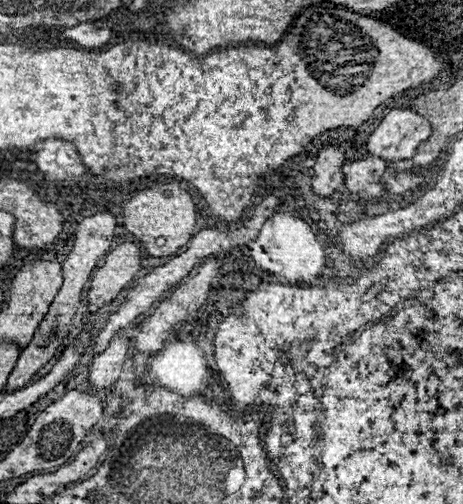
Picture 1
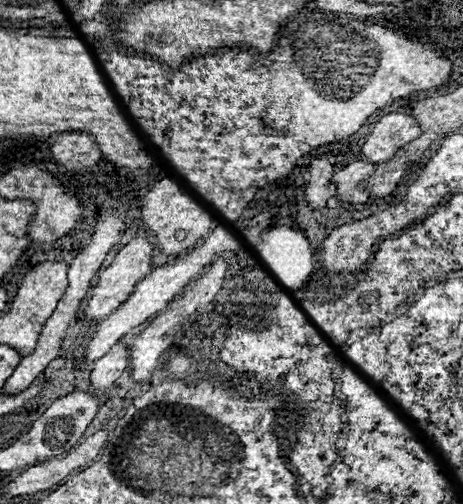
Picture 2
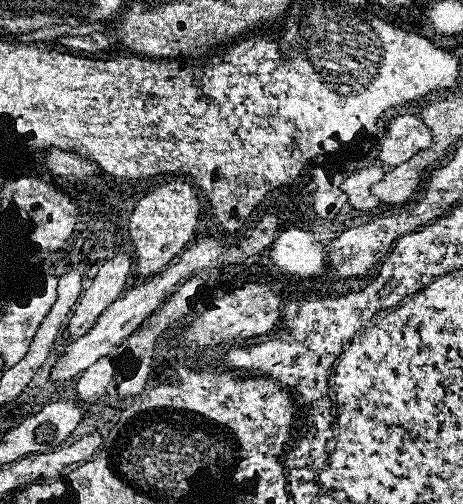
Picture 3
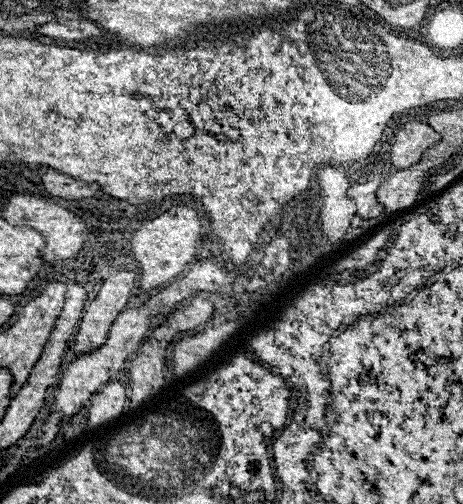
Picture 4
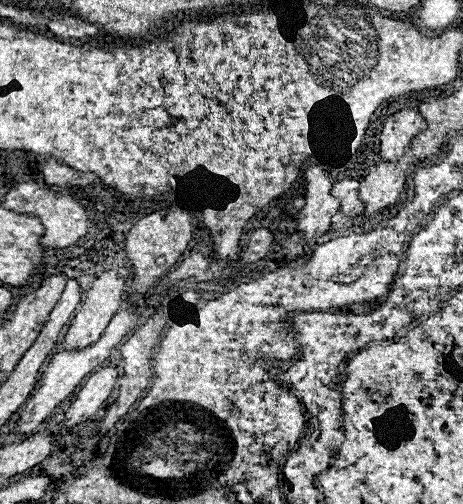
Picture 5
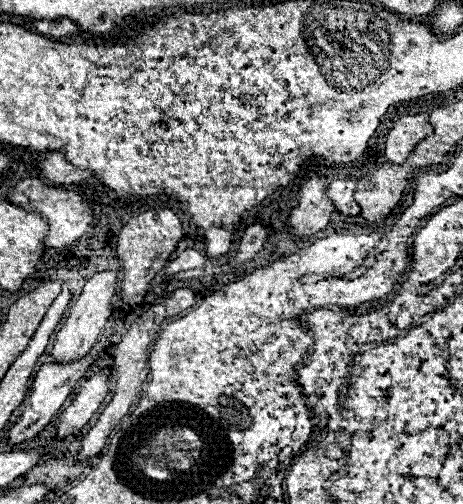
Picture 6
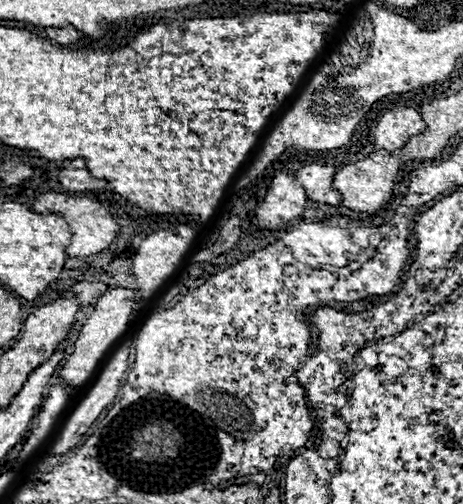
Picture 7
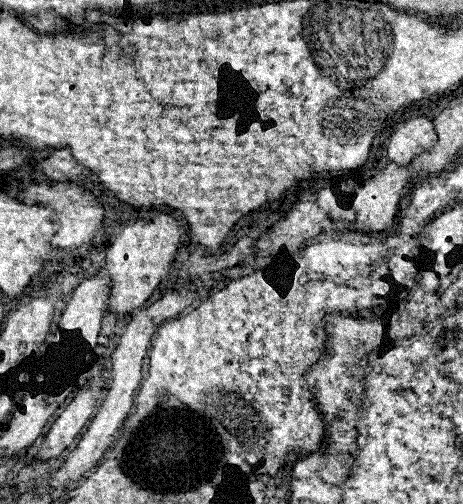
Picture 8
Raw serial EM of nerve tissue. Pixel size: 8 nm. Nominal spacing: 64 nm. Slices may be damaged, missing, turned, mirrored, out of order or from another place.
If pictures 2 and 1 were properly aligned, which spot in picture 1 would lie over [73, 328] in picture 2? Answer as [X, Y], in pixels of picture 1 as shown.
[70, 328]

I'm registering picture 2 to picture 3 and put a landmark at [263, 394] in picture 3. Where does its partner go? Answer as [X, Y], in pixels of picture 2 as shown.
[268, 393]

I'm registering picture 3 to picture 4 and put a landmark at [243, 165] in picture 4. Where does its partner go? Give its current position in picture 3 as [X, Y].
[233, 154]

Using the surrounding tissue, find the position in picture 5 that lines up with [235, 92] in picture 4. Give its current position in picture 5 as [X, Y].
[222, 86]

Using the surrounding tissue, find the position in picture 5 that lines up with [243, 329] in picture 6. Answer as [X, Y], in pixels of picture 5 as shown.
[241, 332]

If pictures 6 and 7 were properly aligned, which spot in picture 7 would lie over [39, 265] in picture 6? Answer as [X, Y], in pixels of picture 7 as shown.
[58, 273]

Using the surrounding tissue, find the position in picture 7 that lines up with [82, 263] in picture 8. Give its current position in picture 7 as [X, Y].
[103, 274]

